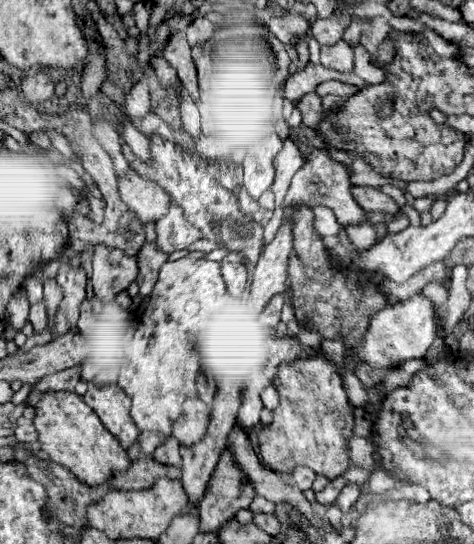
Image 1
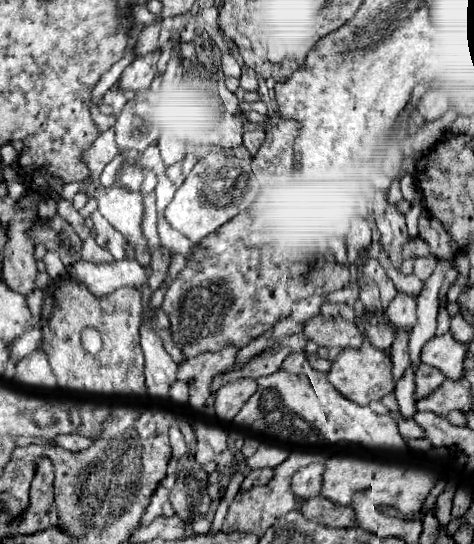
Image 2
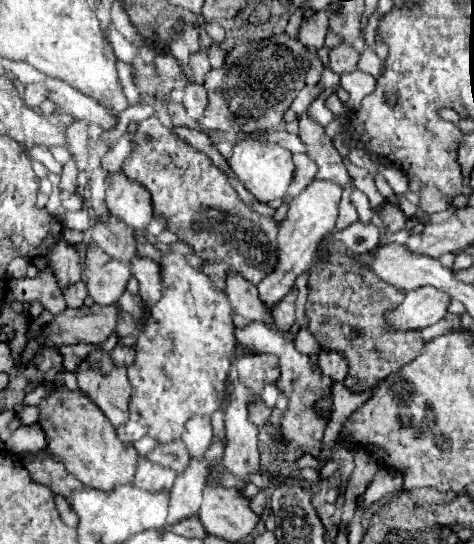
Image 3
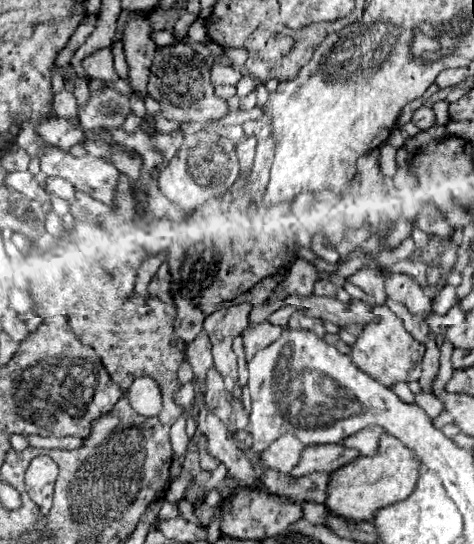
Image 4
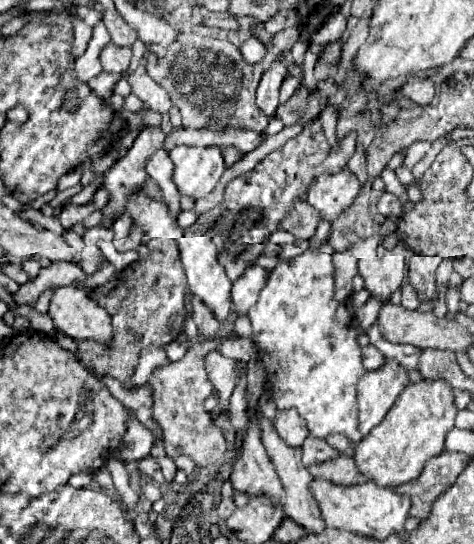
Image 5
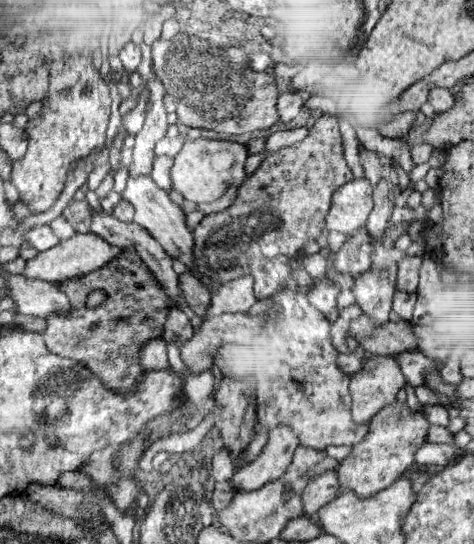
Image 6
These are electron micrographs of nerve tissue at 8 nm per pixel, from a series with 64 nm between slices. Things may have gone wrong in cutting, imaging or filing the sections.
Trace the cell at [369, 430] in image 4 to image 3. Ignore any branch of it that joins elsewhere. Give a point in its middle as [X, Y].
[143, 446]

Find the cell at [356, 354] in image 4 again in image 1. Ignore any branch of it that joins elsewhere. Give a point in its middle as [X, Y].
[113, 409]

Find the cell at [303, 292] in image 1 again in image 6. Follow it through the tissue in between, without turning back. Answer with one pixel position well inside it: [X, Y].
[109, 335]

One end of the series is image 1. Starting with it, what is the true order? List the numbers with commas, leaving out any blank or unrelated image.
1, 5, 3, 6, 2, 4

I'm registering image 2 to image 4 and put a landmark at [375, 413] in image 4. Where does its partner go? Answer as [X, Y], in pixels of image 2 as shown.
[342, 426]

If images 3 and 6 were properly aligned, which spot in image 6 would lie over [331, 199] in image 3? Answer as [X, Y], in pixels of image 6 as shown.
[140, 200]

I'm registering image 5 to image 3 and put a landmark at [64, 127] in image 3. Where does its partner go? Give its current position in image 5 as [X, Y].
[395, 127]

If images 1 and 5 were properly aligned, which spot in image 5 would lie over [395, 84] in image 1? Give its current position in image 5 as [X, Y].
[60, 77]

